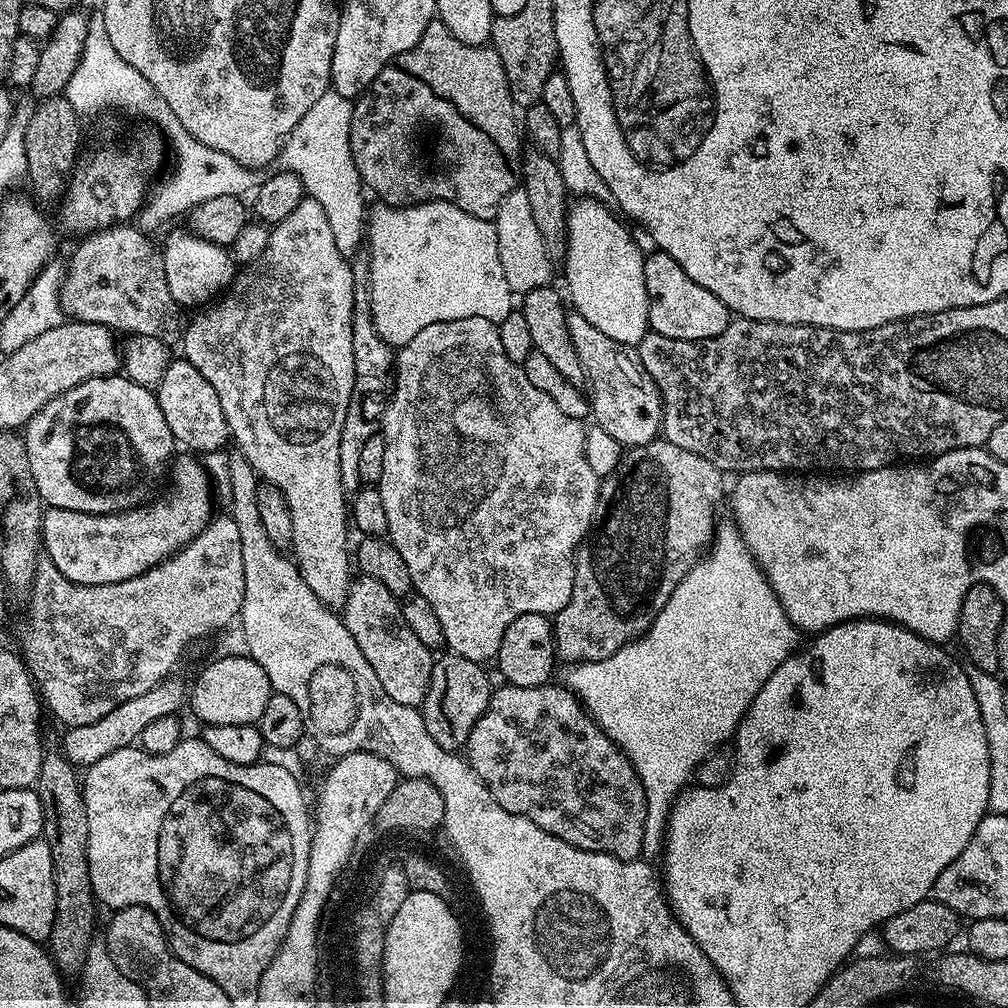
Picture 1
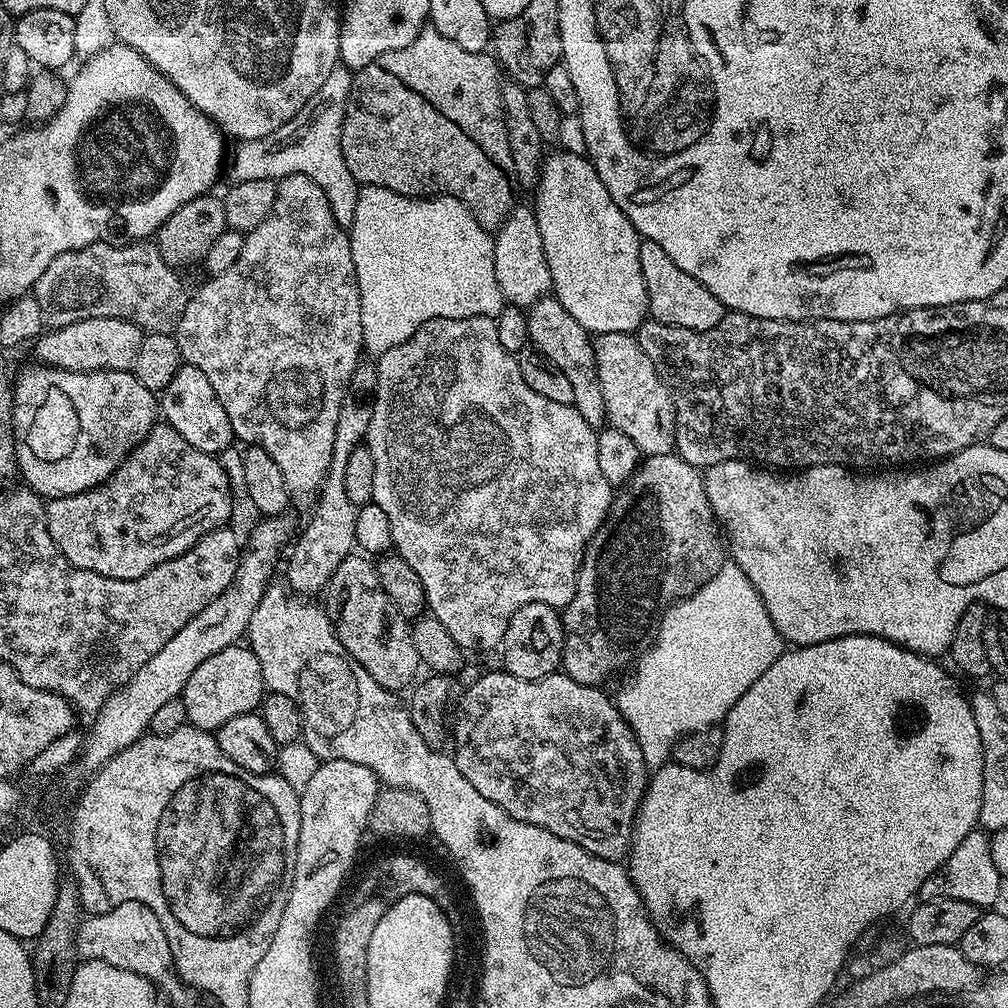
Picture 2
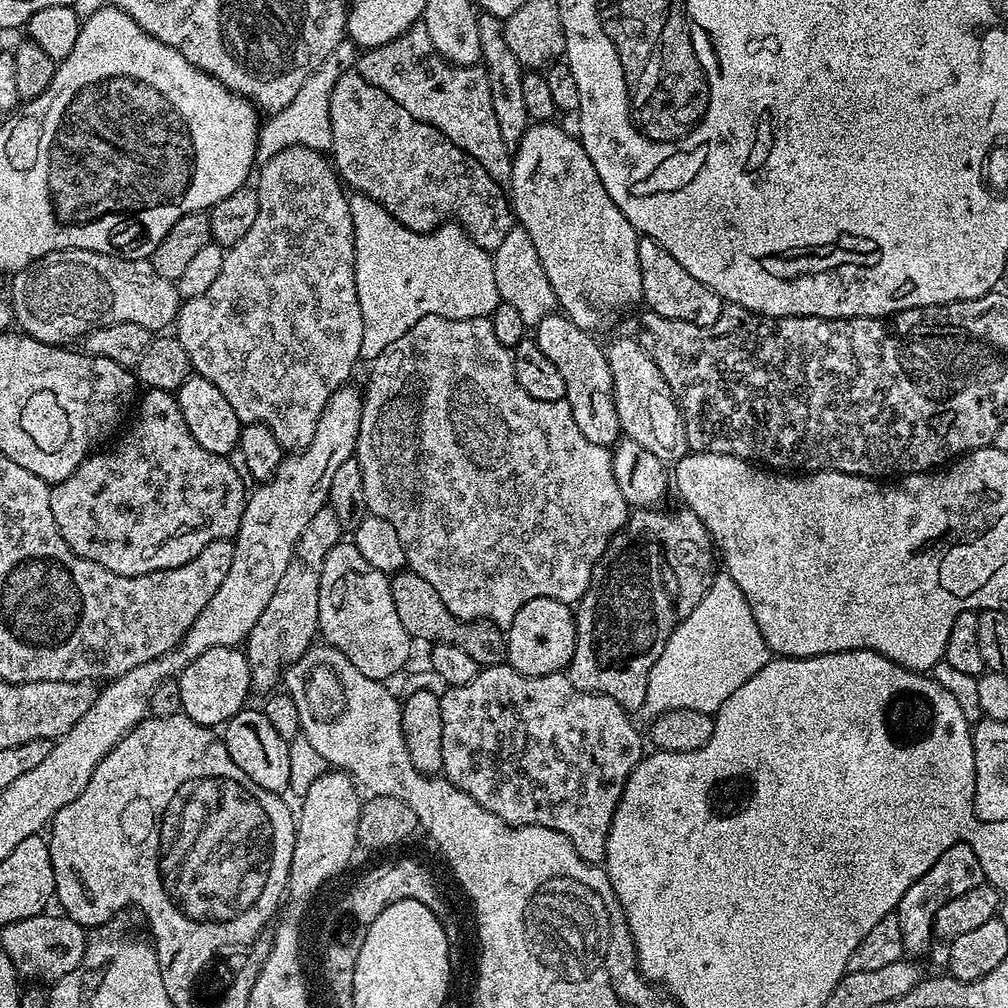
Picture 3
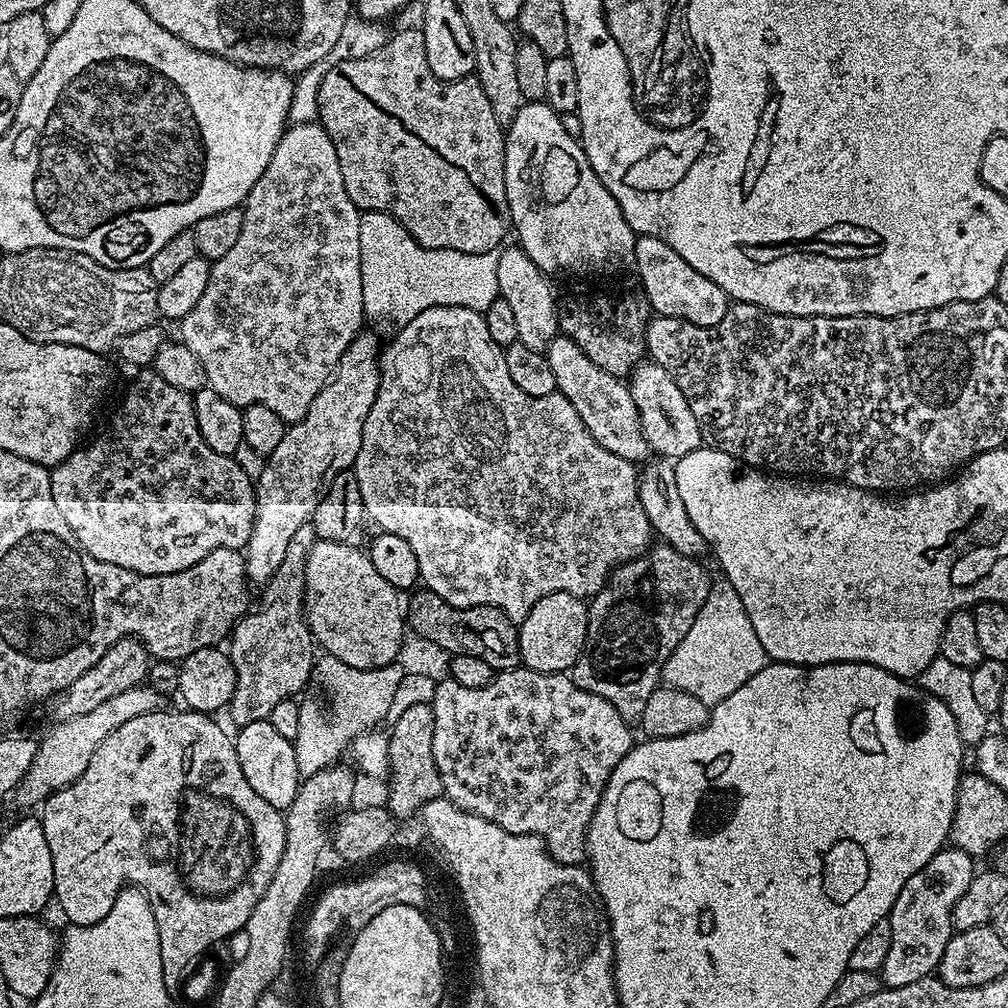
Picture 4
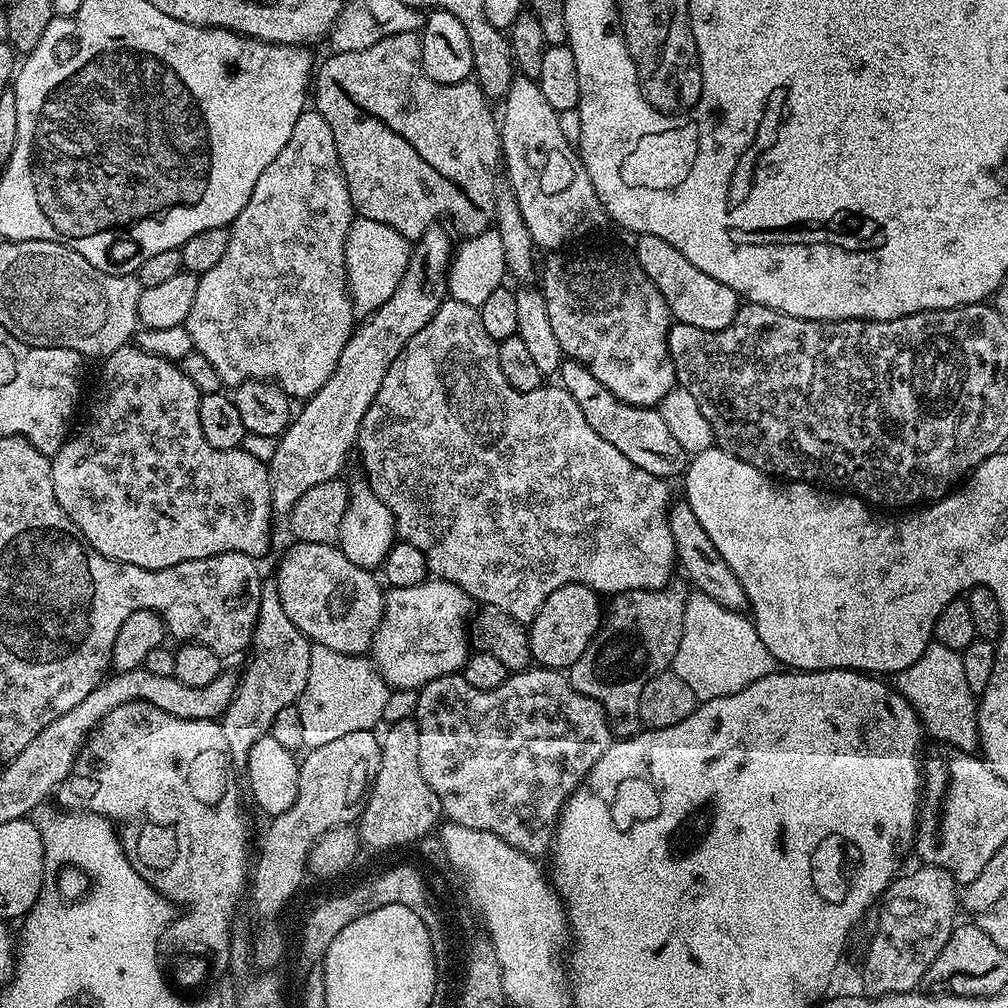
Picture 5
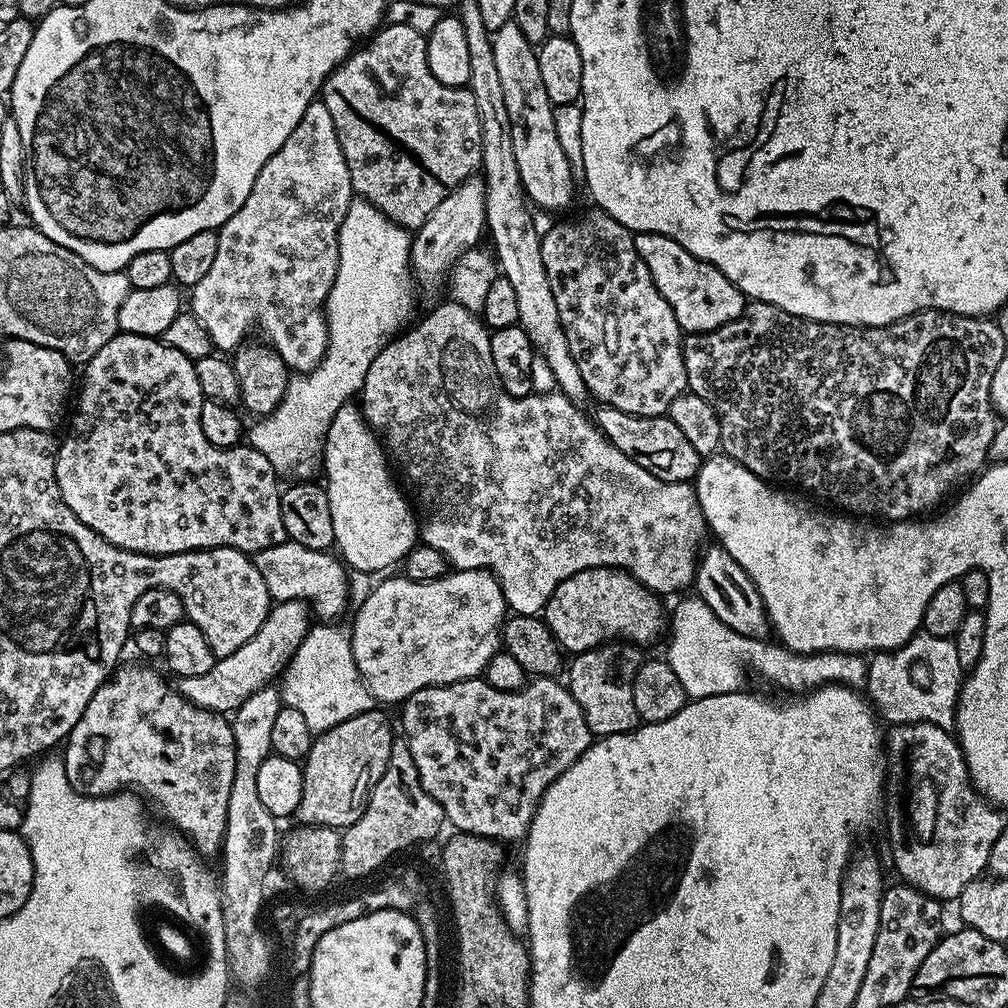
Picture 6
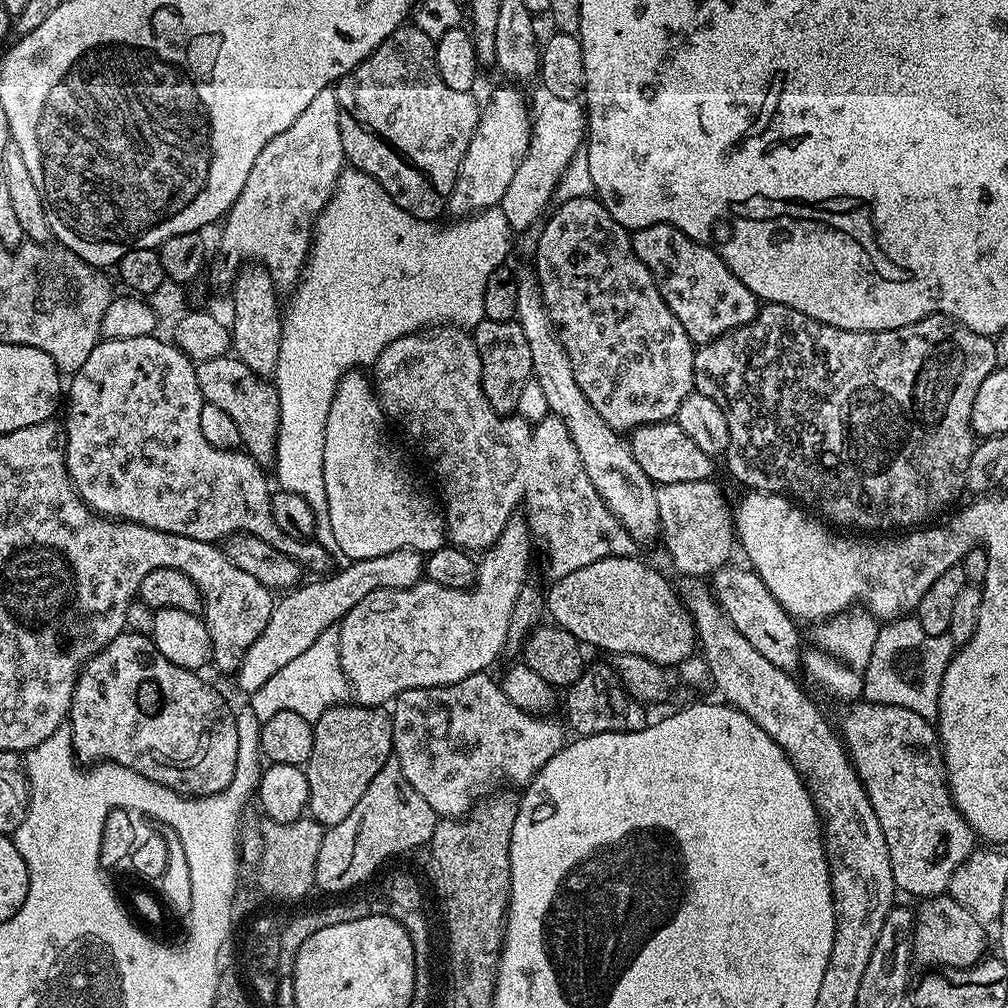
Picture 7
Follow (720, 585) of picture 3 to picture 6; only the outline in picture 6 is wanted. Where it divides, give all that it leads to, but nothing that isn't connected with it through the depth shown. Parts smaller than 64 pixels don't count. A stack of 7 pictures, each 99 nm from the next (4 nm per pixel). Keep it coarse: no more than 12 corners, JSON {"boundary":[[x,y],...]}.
{"boundary":[[689,594],[666,659],[693,700],[760,672],[788,694],[865,687],[854,652],[795,652],[746,638]]}

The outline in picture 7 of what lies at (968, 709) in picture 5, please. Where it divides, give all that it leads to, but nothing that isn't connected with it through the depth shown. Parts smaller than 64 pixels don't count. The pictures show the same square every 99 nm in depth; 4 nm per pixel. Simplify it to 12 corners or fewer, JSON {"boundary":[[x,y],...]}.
{"boundary":[[916,617],[881,625],[867,703],[933,721],[955,655]]}

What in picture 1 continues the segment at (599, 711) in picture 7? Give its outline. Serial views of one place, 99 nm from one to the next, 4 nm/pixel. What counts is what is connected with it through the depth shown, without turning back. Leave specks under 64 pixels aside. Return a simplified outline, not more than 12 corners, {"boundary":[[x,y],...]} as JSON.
{"boundary":[[657,438],[601,479],[556,654],[610,658],[711,545],[725,473]]}

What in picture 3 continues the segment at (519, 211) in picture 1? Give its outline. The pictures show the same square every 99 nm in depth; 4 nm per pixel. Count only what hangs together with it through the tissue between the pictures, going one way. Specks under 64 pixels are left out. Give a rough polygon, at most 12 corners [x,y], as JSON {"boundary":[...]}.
{"boundary":[[513,226],[491,283],[525,326],[558,305],[530,234]]}

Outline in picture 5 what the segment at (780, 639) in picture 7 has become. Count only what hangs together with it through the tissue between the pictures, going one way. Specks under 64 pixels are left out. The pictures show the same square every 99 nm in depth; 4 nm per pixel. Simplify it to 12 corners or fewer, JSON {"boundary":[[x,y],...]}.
{"boundary":[[687,499],[668,509],[679,567],[691,587],[739,612],[746,590]]}

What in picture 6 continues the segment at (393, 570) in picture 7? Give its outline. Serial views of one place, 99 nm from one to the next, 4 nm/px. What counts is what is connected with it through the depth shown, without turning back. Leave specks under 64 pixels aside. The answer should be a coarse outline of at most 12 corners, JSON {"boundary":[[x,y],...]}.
{"boundary":[[302,600],[273,603],[246,646],[174,687],[236,709],[279,677],[310,627]]}

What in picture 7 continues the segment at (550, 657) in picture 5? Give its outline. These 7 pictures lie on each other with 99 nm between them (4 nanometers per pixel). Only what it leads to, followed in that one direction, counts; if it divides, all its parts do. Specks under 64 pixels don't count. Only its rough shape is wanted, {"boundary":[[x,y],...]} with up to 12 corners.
{"boundary":[[607,556],[546,592],[551,623],[607,654],[697,651],[677,589]]}

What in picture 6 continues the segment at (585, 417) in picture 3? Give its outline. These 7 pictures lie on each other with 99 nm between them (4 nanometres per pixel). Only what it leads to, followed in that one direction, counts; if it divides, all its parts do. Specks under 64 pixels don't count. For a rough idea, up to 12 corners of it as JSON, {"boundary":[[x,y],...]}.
{"boundary":[[597,407],[604,437],[666,482],[695,481],[702,458],[667,415]]}

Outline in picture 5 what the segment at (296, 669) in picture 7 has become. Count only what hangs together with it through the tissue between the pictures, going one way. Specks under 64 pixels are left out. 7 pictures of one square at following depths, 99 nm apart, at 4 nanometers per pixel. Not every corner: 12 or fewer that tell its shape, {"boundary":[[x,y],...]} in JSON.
{"boundary":[[313,644],[305,747],[375,729],[392,690],[369,659]]}

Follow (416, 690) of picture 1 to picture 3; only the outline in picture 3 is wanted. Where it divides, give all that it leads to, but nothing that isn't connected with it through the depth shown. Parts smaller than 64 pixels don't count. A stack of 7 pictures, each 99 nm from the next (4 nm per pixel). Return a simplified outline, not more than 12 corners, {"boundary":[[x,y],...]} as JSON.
{"boundary":[[352,542],[322,564],[319,635],[366,678],[414,647],[386,573]]}

